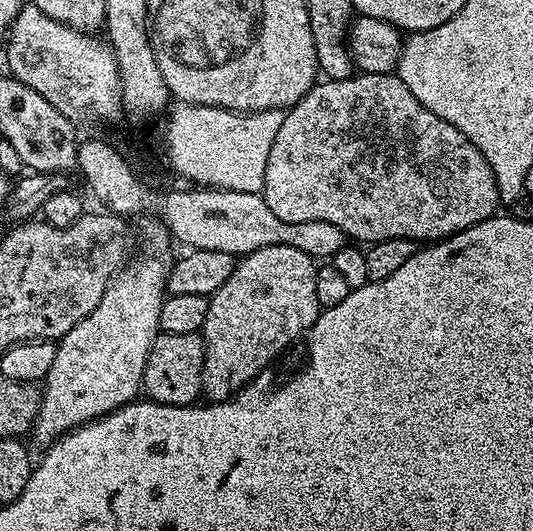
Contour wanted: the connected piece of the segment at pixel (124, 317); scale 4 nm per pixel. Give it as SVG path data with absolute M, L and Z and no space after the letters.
M148 218L144 225L141 226L140 232L138 228L138 252L140 248L140 257L136 261L125 263L124 267L116 273L110 283L106 286L106 294L102 294L102 302L98 302L98 306L94 306L94 310L86 318L82 318L82 322L78 322L78 326L74 326L74 330L70 330L70 334L63 336L56 344L56 353L54 354L54 366L50 366L48 375L42 381L42 391L40 394L40 409L36 415L36 423L34 425L34 436L43 442L51 442L60 439L61 436L71 432L73 428L81 428L84 424L90 423L92 420L98 420L101 416L108 416L114 410L118 410L122 406L133 403L141 395L142 385L144 382L144 371L146 370L146 362L148 355L152 349L152 343L160 335L160 323L158 322L158 314L162 310L162 302L166 295L166 287L168 285L168 275L174 263L174 255L172 256L172 245L174 239L168 231L166 224L157 218Z

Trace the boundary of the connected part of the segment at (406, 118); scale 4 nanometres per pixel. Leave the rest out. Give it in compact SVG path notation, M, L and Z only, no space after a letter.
M360 72L348 76L345 80L324 78L313 84L312 89L297 104L293 104L284 112L284 121L282 126L278 126L274 146L270 146L270 158L266 158L262 195L271 211L285 222L332 222L345 232L349 241L363 242L368 246L390 238L406 238L417 242L447 240L455 232L461 232L478 222L489 220L490 217L497 215L501 207L498 184L494 182L494 170L490 170L490 162L482 158L482 150L478 150L478 146L474 146L474 142L470 142L470 138L466 138L462 130L450 126L450 122L438 118L438 114L426 110L426 106L422 106L422 102L418 102L418 98L414 98L414 94L406 90L406 82L402 82L399 76L391 72L386 74Z

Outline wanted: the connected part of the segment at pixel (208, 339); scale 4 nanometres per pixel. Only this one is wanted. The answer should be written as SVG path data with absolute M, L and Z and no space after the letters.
M274 245L241 255L236 268L210 297L204 337L203 395L209 401L229 400L251 384L271 360L311 329L322 311L314 290L317 261L294 246Z

